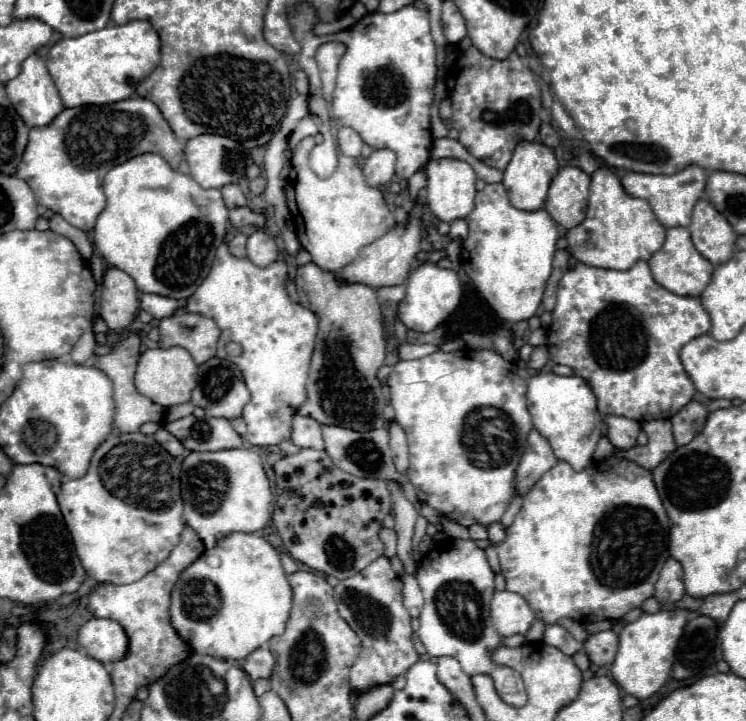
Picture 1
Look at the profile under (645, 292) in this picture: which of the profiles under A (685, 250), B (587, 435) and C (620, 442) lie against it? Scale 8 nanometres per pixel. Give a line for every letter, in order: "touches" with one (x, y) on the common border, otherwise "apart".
A: touches (664, 286)
B: touches (592, 392)
C: touches (624, 416)

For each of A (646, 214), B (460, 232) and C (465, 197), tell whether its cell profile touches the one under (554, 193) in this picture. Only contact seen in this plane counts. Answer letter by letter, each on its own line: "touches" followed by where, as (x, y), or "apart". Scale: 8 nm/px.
A: touches (586, 207)
B: apart
C: apart

